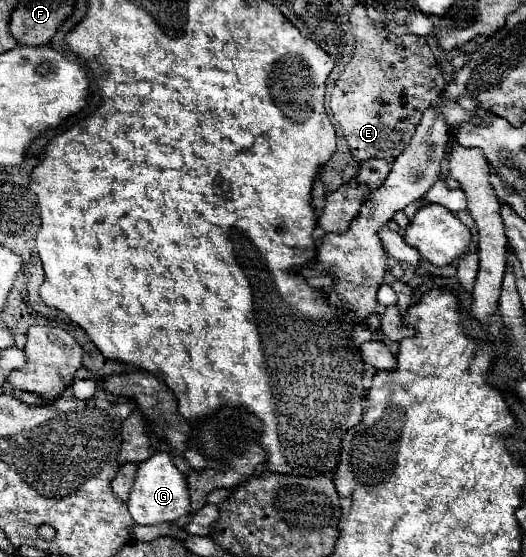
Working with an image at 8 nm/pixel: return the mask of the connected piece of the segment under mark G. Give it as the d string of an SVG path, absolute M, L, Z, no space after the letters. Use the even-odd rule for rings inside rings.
M158 451L138 465L136 479L128 499L128 511L138 525L172 523L178 517L188 515L188 509L190 509L190 495L188 495L186 479L172 463L168 451Z

